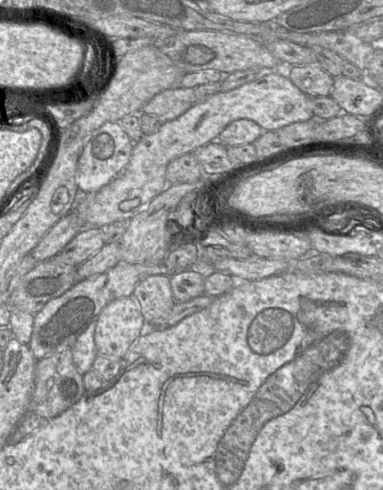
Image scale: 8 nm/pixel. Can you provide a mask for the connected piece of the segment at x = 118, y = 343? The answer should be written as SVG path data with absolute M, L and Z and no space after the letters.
M122 297L106 305L96 318L94 341L99 354L124 358L147 323L135 299Z

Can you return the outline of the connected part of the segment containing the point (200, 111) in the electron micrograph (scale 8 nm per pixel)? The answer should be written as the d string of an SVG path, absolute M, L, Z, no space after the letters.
M285 68L276 69L236 89L219 91L207 100L195 103L176 119L162 123L157 132L143 135L134 143L124 171L94 194L80 194L71 211L76 211L81 217L84 228L106 227L119 220L130 220L166 189L166 170L172 160L217 140L219 134L231 122L249 119L257 123L263 131L277 131L288 124L313 118L312 97L292 83L286 75Z

